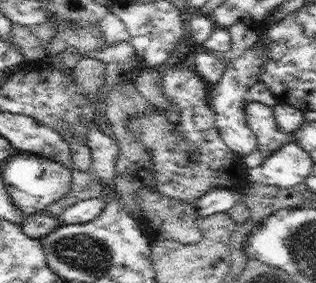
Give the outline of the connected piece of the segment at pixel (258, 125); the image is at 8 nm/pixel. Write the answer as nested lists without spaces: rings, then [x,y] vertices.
[[[248,102],[246,119],[247,125],[259,142],[256,152],[243,157],[247,168],[254,168],[262,164],[281,147],[291,143],[292,137],[280,131],[276,124],[272,107],[260,104],[260,102]]]

